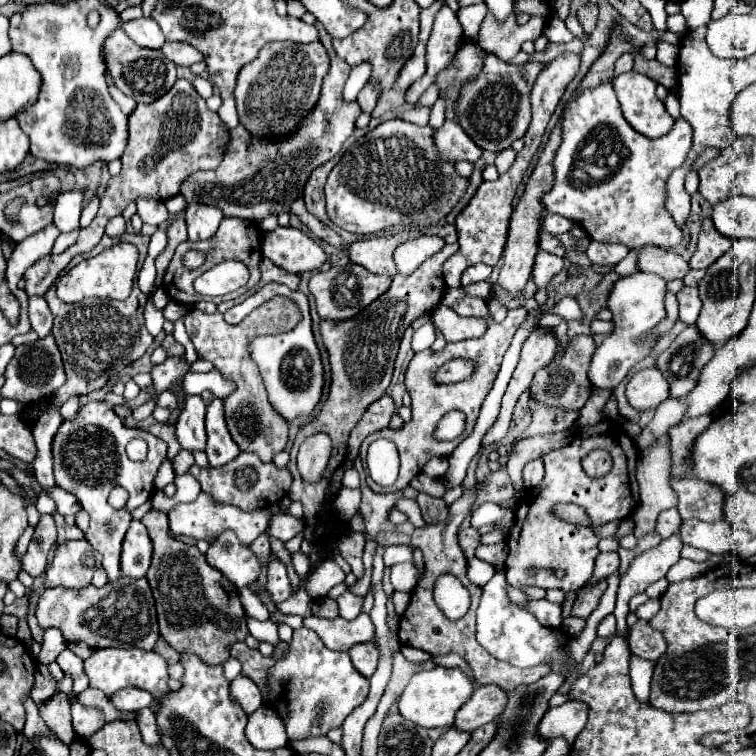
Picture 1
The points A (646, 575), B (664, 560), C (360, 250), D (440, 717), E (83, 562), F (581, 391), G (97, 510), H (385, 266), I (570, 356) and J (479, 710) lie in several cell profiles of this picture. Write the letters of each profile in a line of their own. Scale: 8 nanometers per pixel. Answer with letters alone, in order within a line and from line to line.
A B
C H
D
E
F I
G
J

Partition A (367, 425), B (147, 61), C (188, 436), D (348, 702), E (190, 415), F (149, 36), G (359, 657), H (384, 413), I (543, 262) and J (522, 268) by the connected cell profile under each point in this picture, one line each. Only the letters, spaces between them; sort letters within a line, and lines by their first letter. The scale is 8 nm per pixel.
A H
B
C E
D
F
G
I
J

